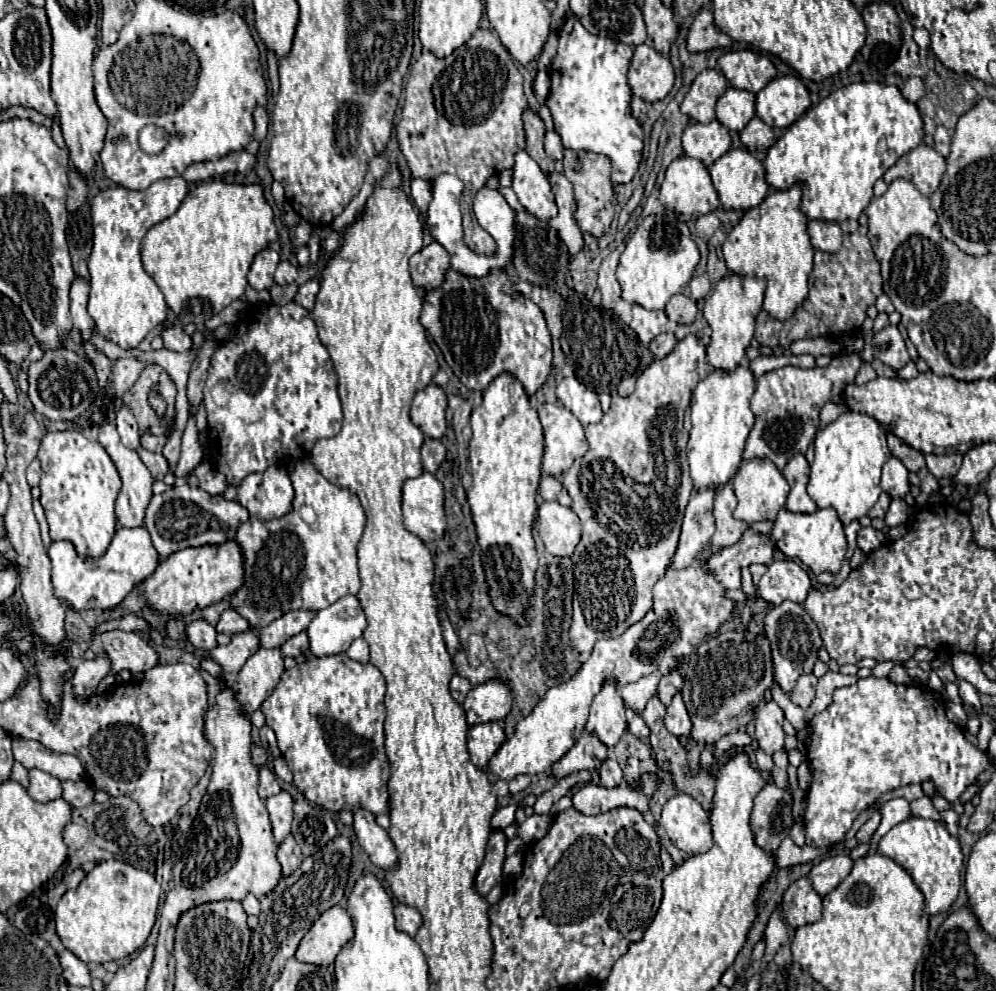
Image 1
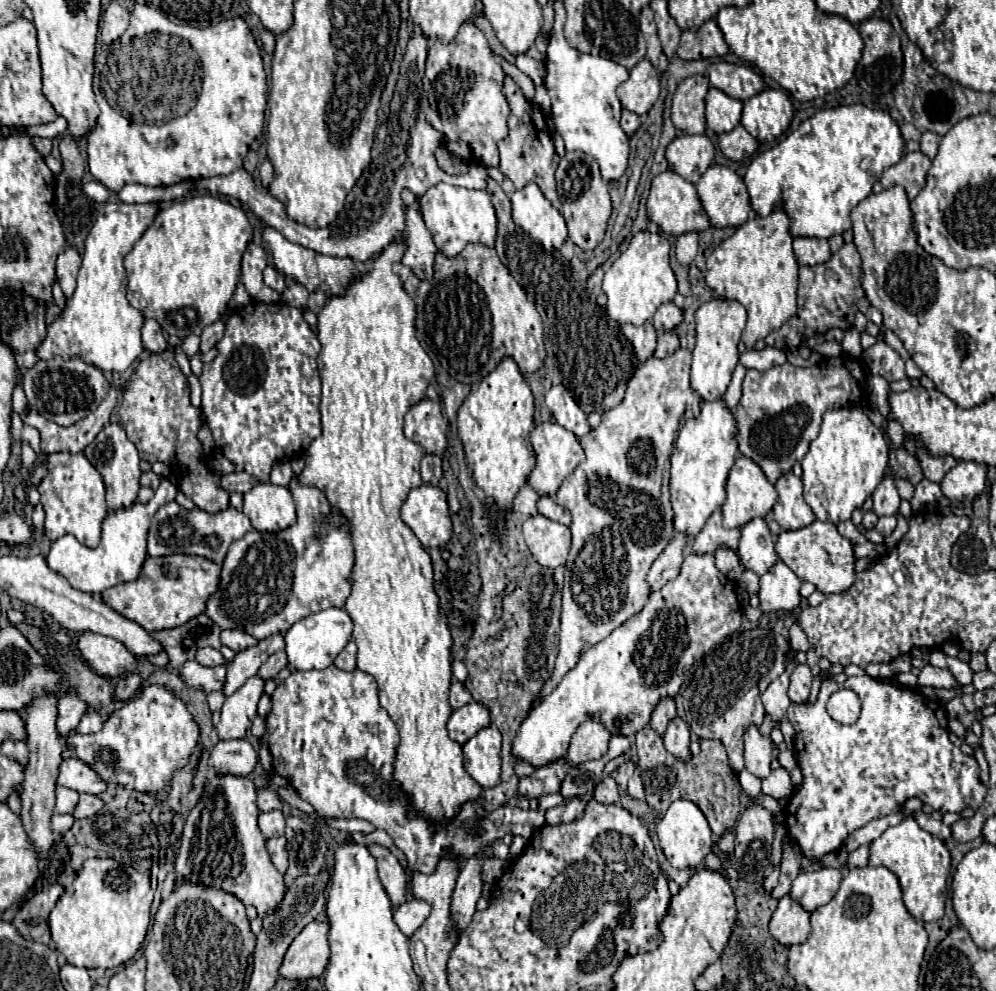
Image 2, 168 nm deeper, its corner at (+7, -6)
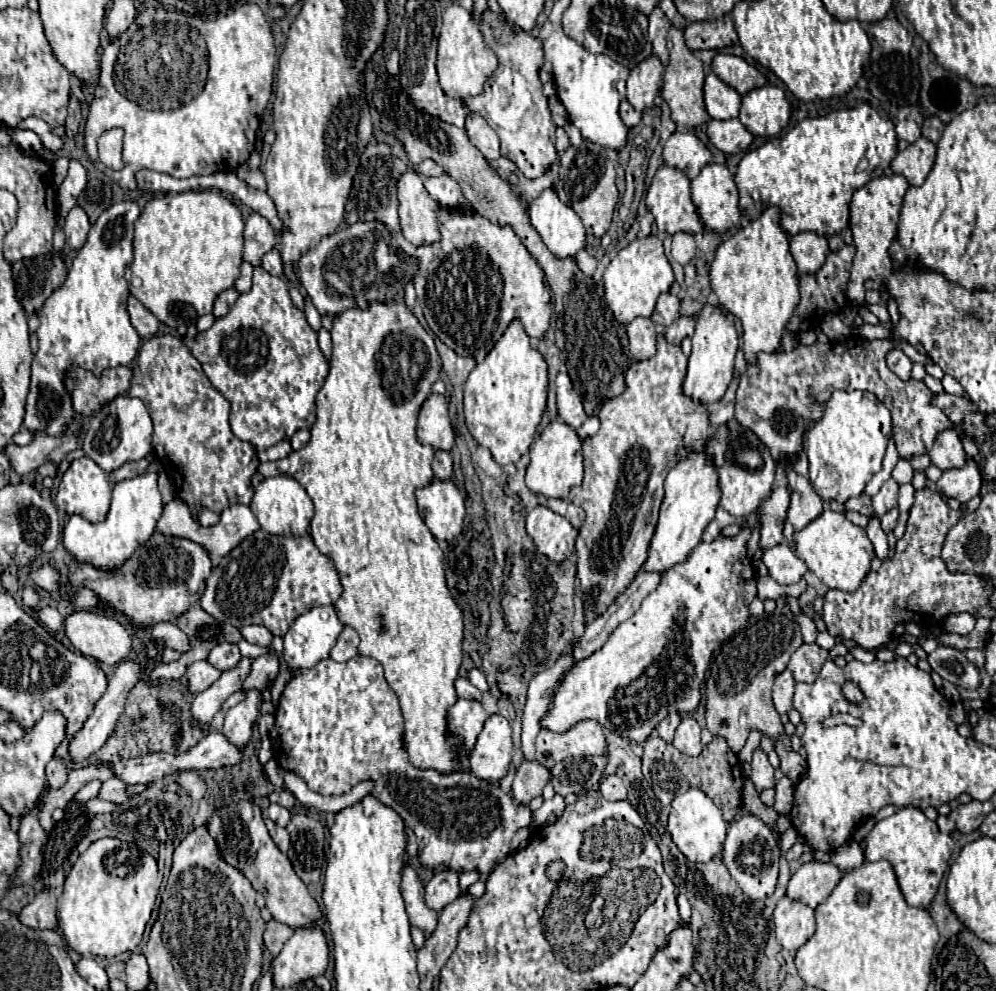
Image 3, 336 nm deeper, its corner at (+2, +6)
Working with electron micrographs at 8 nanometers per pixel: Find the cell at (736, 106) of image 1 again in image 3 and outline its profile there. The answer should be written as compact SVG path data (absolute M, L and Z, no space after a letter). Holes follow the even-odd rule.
M715 73L705 79L705 107L711 119L733 119L741 109L741 95L723 83Z

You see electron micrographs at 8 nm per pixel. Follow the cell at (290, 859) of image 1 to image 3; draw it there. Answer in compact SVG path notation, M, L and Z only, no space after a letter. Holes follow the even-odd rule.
M265 819L265 823L267 823L269 835L271 835L271 839L275 841L275 845L277 845L283 853L287 853L287 849L289 849L289 833L287 833L287 829L277 827L277 825L275 825L273 821L269 821L269 819Z

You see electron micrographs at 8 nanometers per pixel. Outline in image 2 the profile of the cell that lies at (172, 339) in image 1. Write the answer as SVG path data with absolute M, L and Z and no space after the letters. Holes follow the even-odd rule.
M144 319L142 345L150 353L162 353L164 349L168 349L168 343L166 343L166 339L162 335L162 329L160 329L160 325L154 319Z

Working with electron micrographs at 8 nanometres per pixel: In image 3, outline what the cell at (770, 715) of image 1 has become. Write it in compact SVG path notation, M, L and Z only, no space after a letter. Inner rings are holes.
M757 747L757 749L753 751L751 767L753 767L751 781L755 783L755 789L757 789L757 791L763 791L763 789L775 785L775 769L771 767L771 763L769 763L769 759L767 759L767 753L765 753L761 747Z

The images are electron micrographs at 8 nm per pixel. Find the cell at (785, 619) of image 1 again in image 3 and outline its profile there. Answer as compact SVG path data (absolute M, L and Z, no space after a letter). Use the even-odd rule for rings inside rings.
M785 669L783 673L777 675L775 685L773 685L773 703L779 715L785 715L793 709L791 701L793 701L793 689L795 689L795 679L791 675L789 669Z

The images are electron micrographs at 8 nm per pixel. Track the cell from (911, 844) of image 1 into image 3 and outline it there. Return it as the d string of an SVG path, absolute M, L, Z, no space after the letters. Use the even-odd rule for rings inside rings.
M903 807L899 813L877 821L865 843L865 861L887 859L895 869L905 901L911 907L927 909L937 895L941 879L949 867L953 845L951 836L939 831L937 823L927 819L921 809Z

